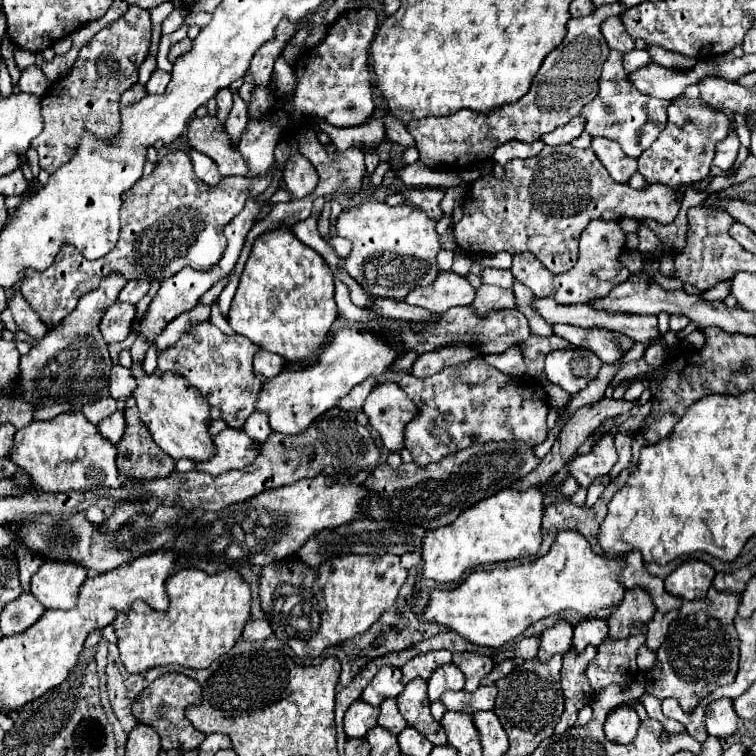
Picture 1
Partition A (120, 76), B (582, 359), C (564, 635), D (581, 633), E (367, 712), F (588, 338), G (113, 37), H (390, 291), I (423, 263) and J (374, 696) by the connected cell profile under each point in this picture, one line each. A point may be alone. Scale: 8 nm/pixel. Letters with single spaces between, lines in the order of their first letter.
A G
B
C
D
E
F
H I
J

